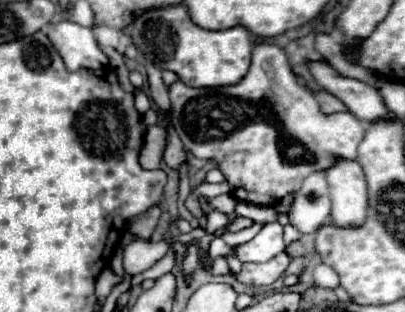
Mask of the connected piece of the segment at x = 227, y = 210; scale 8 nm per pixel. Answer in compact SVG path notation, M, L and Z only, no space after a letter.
M222 194L222 196L214 196L208 200L208 206L224 212L230 218L230 222L236 220L236 204L238 204L238 200L232 194Z

